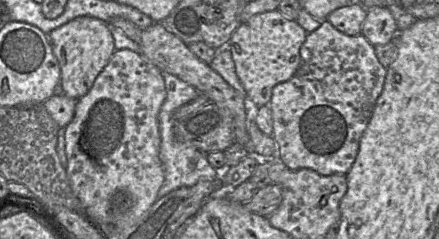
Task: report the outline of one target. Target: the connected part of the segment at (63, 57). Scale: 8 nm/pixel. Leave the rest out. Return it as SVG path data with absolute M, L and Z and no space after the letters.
M81 16L50 32L52 49L60 65L60 84L64 95L76 100L82 98L110 61L116 49L109 23L90 16Z

